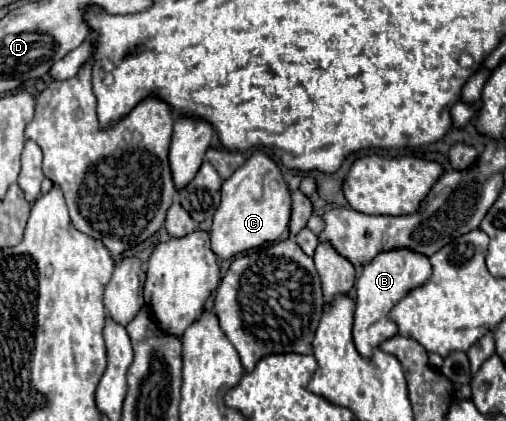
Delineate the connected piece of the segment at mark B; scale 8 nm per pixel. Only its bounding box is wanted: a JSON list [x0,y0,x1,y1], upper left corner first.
[354,249,432,359]

